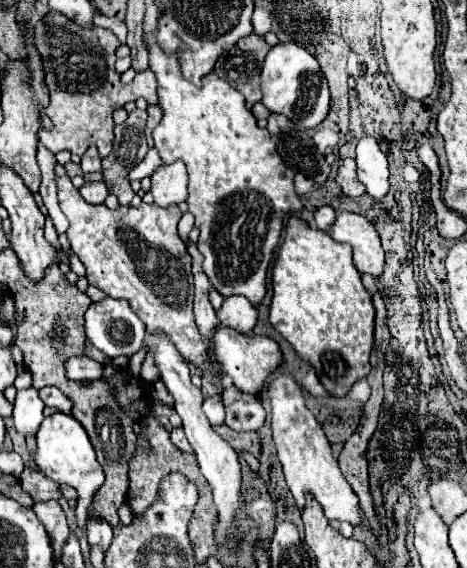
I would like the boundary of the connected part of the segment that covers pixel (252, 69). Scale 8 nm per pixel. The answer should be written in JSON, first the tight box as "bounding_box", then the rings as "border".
{"bounding_box":[214,33,270,105],"border":[[[252,33],[250,37],[238,41],[238,45],[234,45],[216,61],[214,73],[254,105],[262,99],[260,67],[268,51],[270,45],[262,37]]]}

